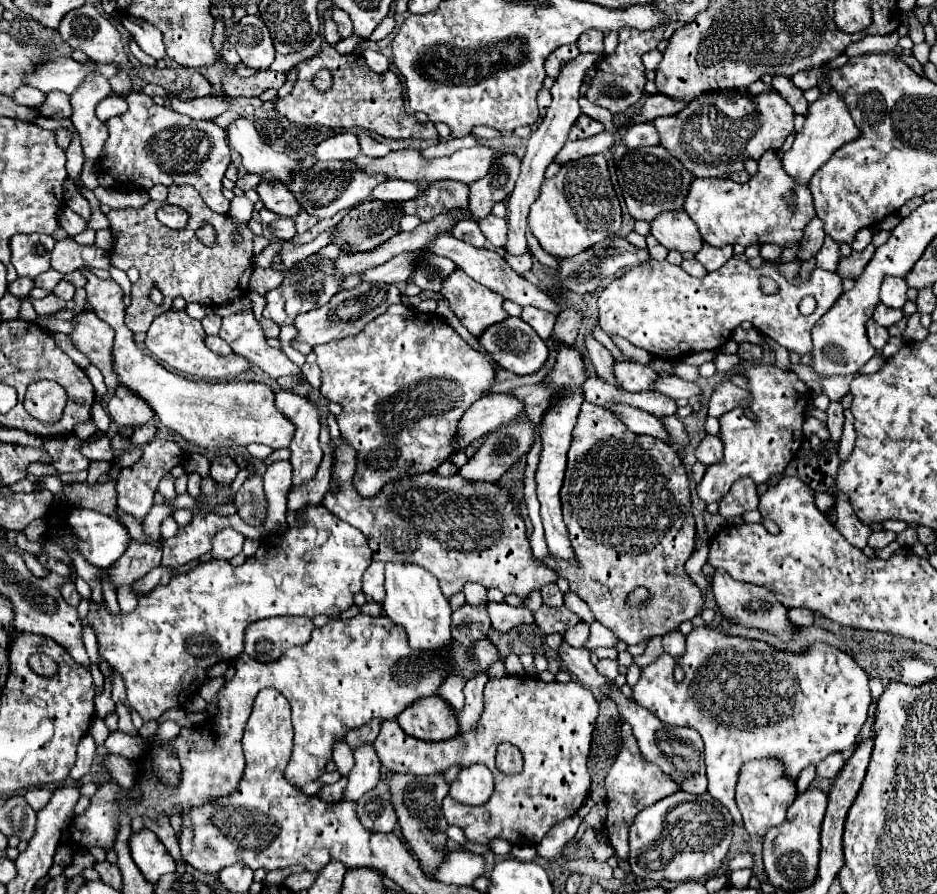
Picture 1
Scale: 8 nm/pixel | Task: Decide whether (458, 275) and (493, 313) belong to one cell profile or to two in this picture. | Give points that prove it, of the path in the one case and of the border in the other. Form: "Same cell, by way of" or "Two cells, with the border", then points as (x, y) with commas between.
Same cell, by way of (476, 298), (493, 310)

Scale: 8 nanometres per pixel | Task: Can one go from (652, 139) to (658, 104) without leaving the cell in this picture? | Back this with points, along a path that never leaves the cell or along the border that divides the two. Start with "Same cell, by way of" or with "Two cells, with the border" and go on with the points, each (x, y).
Two cells, with the border (621, 136), (621, 134), (624, 134), (626, 131), (628, 131), (628, 129), (631, 129), (632, 125), (637, 125), (638, 123), (652, 122)

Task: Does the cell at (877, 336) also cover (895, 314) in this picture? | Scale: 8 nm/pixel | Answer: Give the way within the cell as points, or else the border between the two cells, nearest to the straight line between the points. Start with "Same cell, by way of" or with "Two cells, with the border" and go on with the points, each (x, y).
Two cells, with the border (872, 318), (874, 320), (874, 323), (877, 323), (878, 325), (887, 328)

